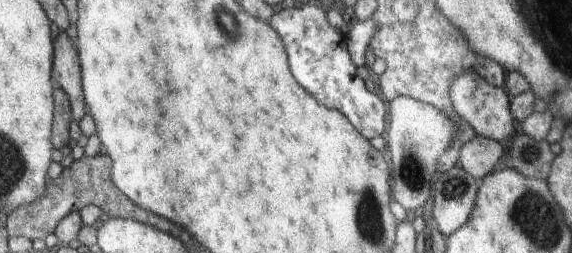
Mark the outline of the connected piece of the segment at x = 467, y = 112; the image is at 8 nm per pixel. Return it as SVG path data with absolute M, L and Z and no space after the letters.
M473 69L465 71L451 83L450 95L453 97L454 111L462 121L469 123L478 136L493 139L501 143L513 133L513 111L509 111L509 97L503 89L495 87L483 79Z

